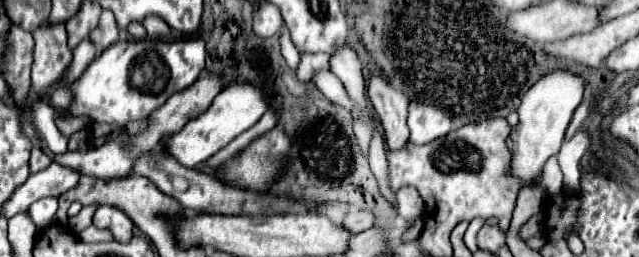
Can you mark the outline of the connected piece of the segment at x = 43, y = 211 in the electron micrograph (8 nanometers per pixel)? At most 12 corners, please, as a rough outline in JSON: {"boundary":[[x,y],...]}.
{"boundary":[[37,201],[29,215],[37,227],[51,223],[57,201]]}

